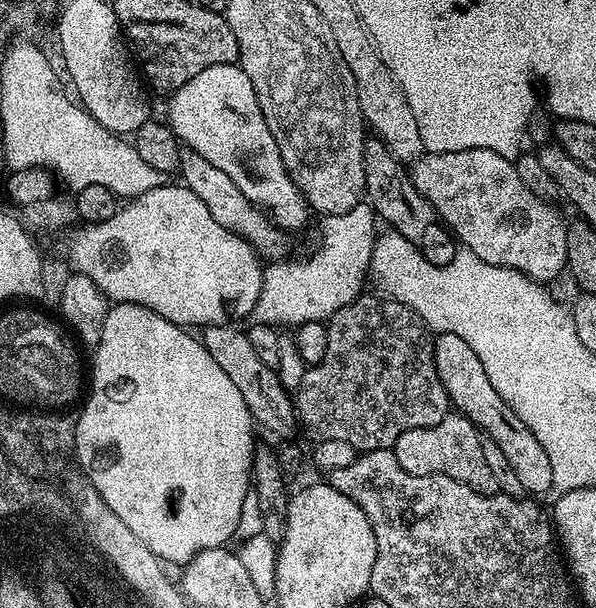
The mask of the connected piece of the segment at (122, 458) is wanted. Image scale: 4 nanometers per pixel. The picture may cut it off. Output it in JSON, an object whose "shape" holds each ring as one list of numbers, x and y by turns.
{"shape":[[113,303,110,306,107,317,103,321,103,335,99,337,92,351,91,377,95,381,95,386,84,397,74,429,73,452,83,474,98,491,101,500,115,513,115,517,119,517,119,521,123,521,123,525,127,525,127,529,131,529,131,533,135,533,135,537,139,537,139,541,143,541,143,545,147,545,147,549,151,549,151,553,155,553,158,559,166,564,184,565,201,551,226,546,230,542,228,539,232,540,237,534,245,499,251,493,251,472,255,450,253,416,249,414,247,401,243,401,243,396,239,393,239,389,235,389,231,377,227,377,227,373,219,369,215,357,207,353,207,349,196,334,159,317,159,313,134,303]]}

